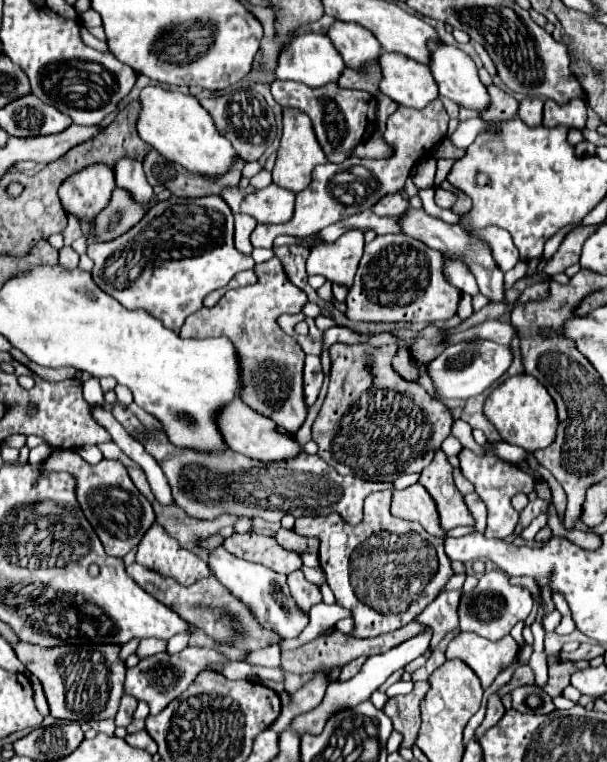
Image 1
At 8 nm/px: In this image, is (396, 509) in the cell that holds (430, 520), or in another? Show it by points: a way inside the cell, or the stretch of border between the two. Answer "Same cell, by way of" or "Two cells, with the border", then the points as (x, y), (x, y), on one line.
Same cell, by way of (415, 503)

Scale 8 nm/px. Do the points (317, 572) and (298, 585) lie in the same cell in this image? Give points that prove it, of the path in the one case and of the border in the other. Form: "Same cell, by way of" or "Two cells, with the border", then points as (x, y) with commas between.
Two cells, with the border (301, 570), (303, 571), (306, 579), (310, 581), (310, 583), (313, 583), (314, 585), (320, 587)

